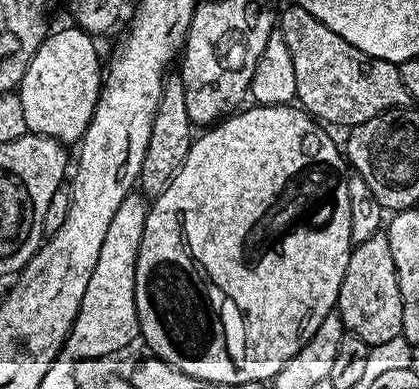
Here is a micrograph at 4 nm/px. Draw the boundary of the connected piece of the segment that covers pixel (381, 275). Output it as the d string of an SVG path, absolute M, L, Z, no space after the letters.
M387 232L375 233L366 243L355 246L346 263L346 275L342 279L340 294L336 300L345 330L371 347L390 343L401 336L402 291L398 287L398 275L394 267L394 255L390 255L390 239Z

